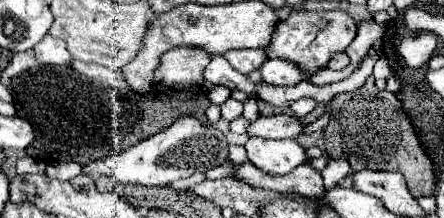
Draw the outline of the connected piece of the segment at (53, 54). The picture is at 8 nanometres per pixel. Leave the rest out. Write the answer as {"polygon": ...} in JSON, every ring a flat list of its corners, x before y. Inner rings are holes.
{"polygon":[[49,34,41,42,37,42,37,46,33,46,33,50,35,50,37,60,43,64,63,66,63,64,69,64,69,60,71,60,71,56,65,48,65,42,59,38,53,38]]}

